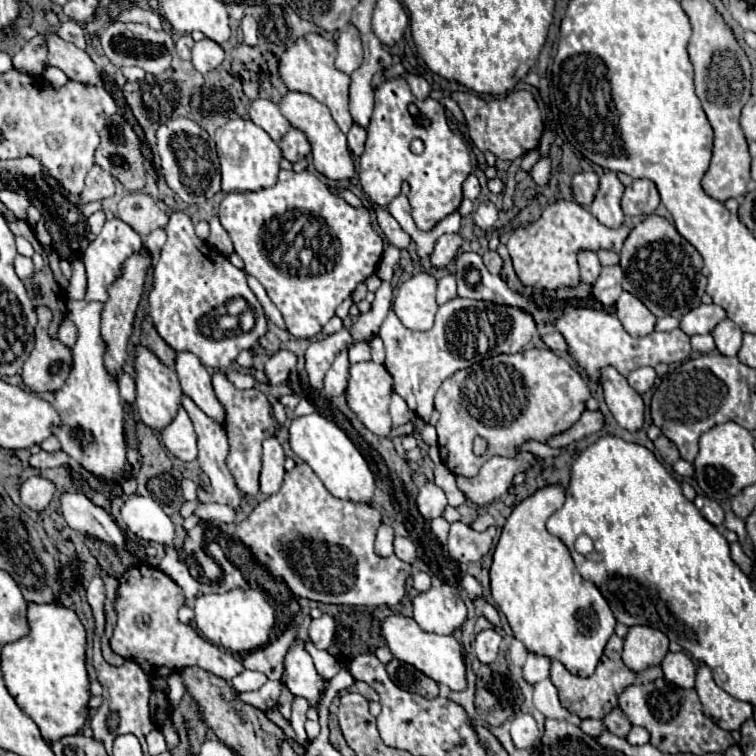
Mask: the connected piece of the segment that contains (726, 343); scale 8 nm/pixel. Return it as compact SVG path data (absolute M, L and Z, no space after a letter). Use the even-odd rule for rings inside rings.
M728 318L722 320L714 330L712 330L716 348L720 350L720 354L726 356L736 356L742 344L742 330L738 330L738 326L734 326L734 322L730 322Z

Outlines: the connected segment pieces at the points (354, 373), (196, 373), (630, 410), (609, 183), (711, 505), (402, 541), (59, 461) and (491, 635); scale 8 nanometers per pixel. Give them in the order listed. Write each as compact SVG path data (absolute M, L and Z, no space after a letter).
M360 362L360 364L350 364L348 376L350 378L348 378L348 386L346 386L346 402L348 402L350 410L370 432L374 432L378 436L388 436L390 428L392 428L392 420L390 420L390 412L388 412L392 380L390 380L388 370L374 362Z
M182 352L182 354L176 354L174 370L178 374L182 392L188 394L210 418L214 418L218 424L224 426L224 422L226 422L224 408L212 390L210 374L202 366L202 362L194 354Z
M606 368L602 372L602 388L604 398L618 420L618 424L630 432L636 432L644 424L644 402L642 396L630 388L628 380L614 368Z
M614 172L600 178L600 190L590 206L590 212L608 228L620 228L624 224L624 214L620 208L620 198L624 194L624 184Z
M696 496L694 506L700 510L700 514L714 526L722 526L724 524L724 510L716 500L710 500L706 496Z
M396 536L396 538L394 538L394 554L396 554L400 560L412 564L412 562L416 560L416 546L412 544L412 540L408 540L408 538L404 538L404 536Z
M40 450L38 454L32 454L30 456L30 466L36 468L36 470L42 470L42 468L56 468L56 466L62 466L70 460L70 456L62 450L58 452L44 452Z
M496 630L478 632L476 640L474 640L474 650L476 650L478 660L484 664L494 662L498 656L498 650L500 650L500 642L502 642L502 636Z

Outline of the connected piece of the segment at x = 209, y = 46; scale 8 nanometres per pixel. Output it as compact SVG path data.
M204 38L192 48L192 64L198 72L210 72L224 60L224 50L210 38Z

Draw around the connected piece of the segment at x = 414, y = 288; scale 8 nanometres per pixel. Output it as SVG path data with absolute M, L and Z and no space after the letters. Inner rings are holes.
M426 272L414 274L406 280L392 302L394 314L410 330L430 330L438 310L436 280Z

